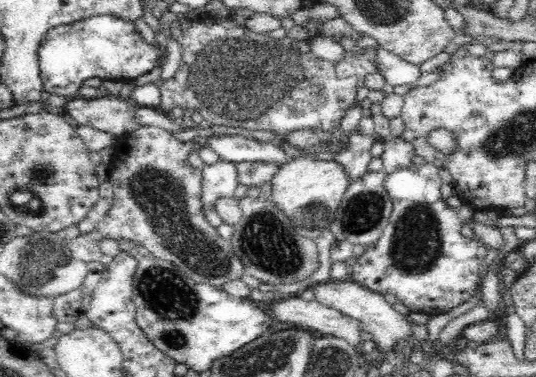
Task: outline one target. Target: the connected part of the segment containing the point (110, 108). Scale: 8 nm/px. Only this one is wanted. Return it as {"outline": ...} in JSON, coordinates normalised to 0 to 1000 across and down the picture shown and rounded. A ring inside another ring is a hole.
{"outline":[[[194,212],[190,225],[203,247],[200,255],[172,265],[149,255],[132,263],[119,279],[116,300],[132,305],[144,332],[170,334],[218,366],[257,345],[265,332],[250,316],[259,284],[224,255],[229,220],[222,212]]]}

